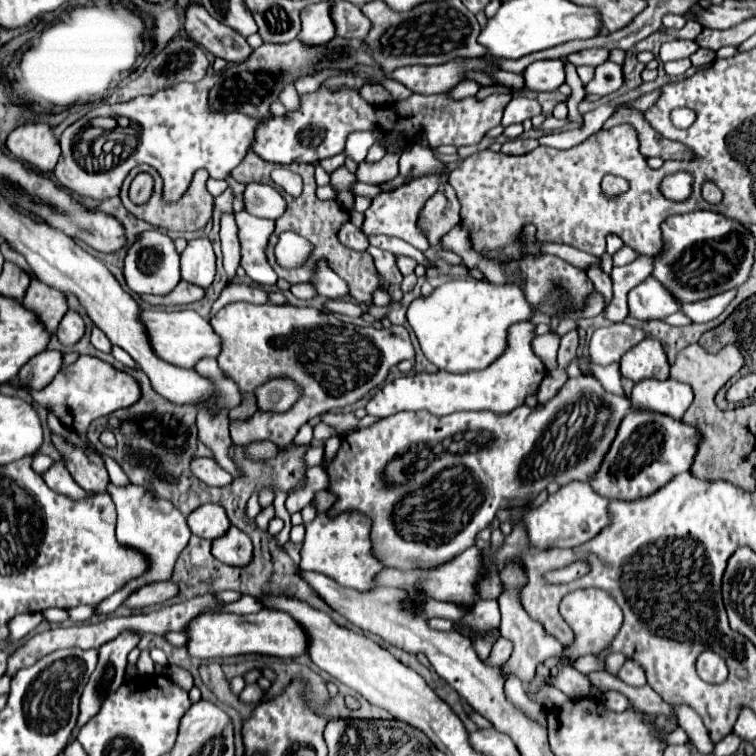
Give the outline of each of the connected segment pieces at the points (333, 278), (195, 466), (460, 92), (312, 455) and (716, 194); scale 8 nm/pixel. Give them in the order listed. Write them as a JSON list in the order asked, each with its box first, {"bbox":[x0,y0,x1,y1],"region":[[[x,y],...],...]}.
[{"bbox":[312,260,348,298],"region":[[[318,260],[312,272],[314,272],[312,284],[320,296],[338,298],[338,296],[348,294],[348,286],[332,272],[332,268],[326,264],[326,260]]]},{"bbox":[190,458,232,488],"region":[[[194,458],[190,464],[190,470],[198,480],[202,480],[208,486],[222,488],[232,482],[232,476],[226,470],[222,470],[212,458]]]},{"bbox":[448,80,480,98],"region":[[[464,80],[464,82],[460,82],[458,86],[454,86],[452,90],[448,90],[450,92],[450,96],[454,98],[460,98],[460,96],[474,96],[476,92],[480,90],[480,84],[476,82],[476,80]]]},{"bbox":[304,446,324,467],"region":[[[313,446],[311,447],[304,456],[304,461],[307,467],[313,467],[319,465],[324,457],[324,447],[323,446]]]},{"bbox":[702,180,722,204],"region":[[[706,180],[702,184],[702,198],[710,204],[720,204],[722,202],[722,190],[712,180]]]}]

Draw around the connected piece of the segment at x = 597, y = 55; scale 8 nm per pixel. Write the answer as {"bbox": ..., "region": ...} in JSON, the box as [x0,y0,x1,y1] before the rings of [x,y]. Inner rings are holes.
{"bbox":[568,48,608,66],"region":[[[588,48],[588,50],[580,50],[568,56],[568,60],[574,66],[582,66],[582,64],[590,64],[590,66],[598,66],[604,60],[608,60],[608,50],[604,48]]]}

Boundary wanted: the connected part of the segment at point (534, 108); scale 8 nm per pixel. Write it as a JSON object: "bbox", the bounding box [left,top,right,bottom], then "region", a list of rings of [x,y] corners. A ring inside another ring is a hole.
{"bbox":[502,96,542,126],"region":[[[512,96],[512,100],[508,102],[506,110],[504,110],[504,118],[502,118],[502,126],[510,126],[510,124],[520,124],[524,120],[530,120],[534,116],[542,114],[540,104],[534,98],[526,98],[526,96]]]}

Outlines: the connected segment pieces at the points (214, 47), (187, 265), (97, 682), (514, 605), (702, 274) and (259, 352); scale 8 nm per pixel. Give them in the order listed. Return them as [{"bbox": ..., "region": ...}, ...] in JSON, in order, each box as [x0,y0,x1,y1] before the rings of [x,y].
[{"bbox":[184,2,252,62],"region":[[[190,2],[184,12],[186,34],[204,50],[230,62],[242,62],[252,54],[246,38],[212,18],[200,4]]]},{"bbox":[182,238,216,288],"region":[[[194,238],[182,252],[182,278],[208,288],[216,274],[216,256],[208,238]]]},{"bbox":[78,632,142,728],"region":[[[122,632],[118,638],[100,646],[98,666],[82,692],[78,728],[86,724],[98,712],[102,700],[122,684],[126,670],[126,656],[138,646],[140,638],[142,636],[136,632]]]},{"bbox":[500,562,564,682],"region":[[[508,562],[502,572],[500,572],[500,580],[502,580],[502,594],[500,594],[500,612],[502,612],[502,620],[500,620],[500,632],[504,634],[504,638],[514,642],[514,652],[508,658],[508,662],[504,664],[502,672],[506,672],[506,678],[516,676],[522,682],[530,682],[534,678],[534,670],[540,662],[544,662],[546,658],[556,658],[560,660],[564,654],[562,644],[552,638],[550,634],[544,632],[544,628],[540,624],[536,624],[526,610],[520,604],[520,590],[526,581],[524,568],[521,563]]]},{"bbox":[652,210,754,304],"region":[[[710,210],[674,214],[662,222],[662,252],[654,256],[652,276],[680,304],[692,304],[742,286],[754,262],[752,252],[754,238],[746,226],[722,214]]]},{"bbox":[210,302,414,446],"region":[[[232,302],[226,304],[210,324],[222,340],[218,354],[220,370],[238,384],[240,394],[254,394],[260,384],[278,376],[286,376],[302,388],[302,398],[296,400],[290,412],[256,410],[246,420],[230,422],[230,436],[236,446],[246,446],[252,440],[270,440],[278,446],[290,446],[298,428],[310,418],[332,408],[354,404],[382,384],[394,364],[414,360],[414,346],[406,328],[362,328],[316,308]]]}]

